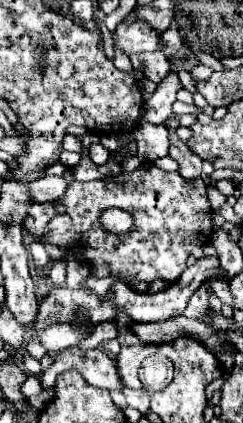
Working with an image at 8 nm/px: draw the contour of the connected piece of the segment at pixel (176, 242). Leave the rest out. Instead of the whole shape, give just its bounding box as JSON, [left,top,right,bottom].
[24,163,214,293]

